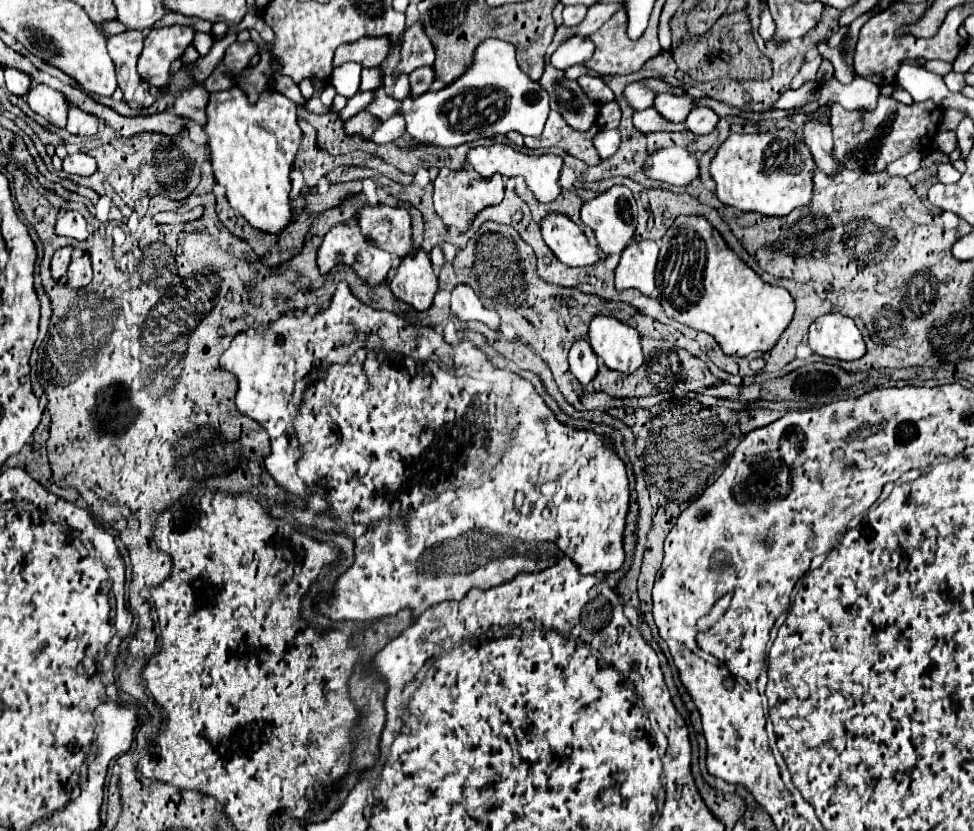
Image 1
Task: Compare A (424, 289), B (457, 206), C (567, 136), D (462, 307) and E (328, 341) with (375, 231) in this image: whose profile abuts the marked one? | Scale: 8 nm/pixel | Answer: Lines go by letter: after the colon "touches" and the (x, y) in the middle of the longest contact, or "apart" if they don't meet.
A: touches (410, 255)
B: apart
C: apart
D: apart
E: apart

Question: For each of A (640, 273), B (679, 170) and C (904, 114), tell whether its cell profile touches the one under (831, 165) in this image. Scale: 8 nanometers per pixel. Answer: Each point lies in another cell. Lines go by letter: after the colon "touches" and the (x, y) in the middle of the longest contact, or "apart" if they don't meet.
A: apart
B: apart
C: touches (833, 146)

